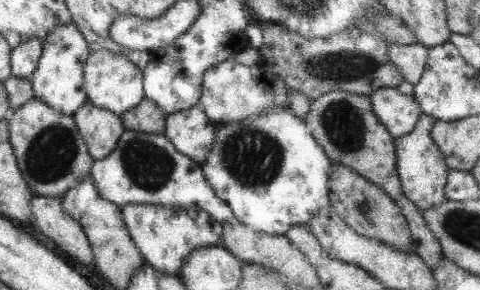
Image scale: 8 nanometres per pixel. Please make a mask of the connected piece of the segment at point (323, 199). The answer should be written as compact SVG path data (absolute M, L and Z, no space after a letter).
M270 108L240 123L220 125L212 150L202 164L203 175L242 224L264 234L284 235L292 225L310 222L317 214L332 208L328 180L333 162L310 134L303 117L294 115L289 108Z

